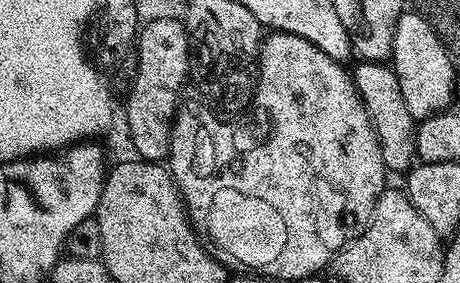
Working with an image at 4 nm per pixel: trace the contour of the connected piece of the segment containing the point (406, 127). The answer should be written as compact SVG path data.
M367 61L359 66L358 70L353 70L352 80L363 99L374 129L378 132L378 142L384 163L391 174L405 175L416 164L414 147L416 122L412 111L408 111L408 103L404 103L404 94L400 92L400 79L394 74L393 68L386 63Z

